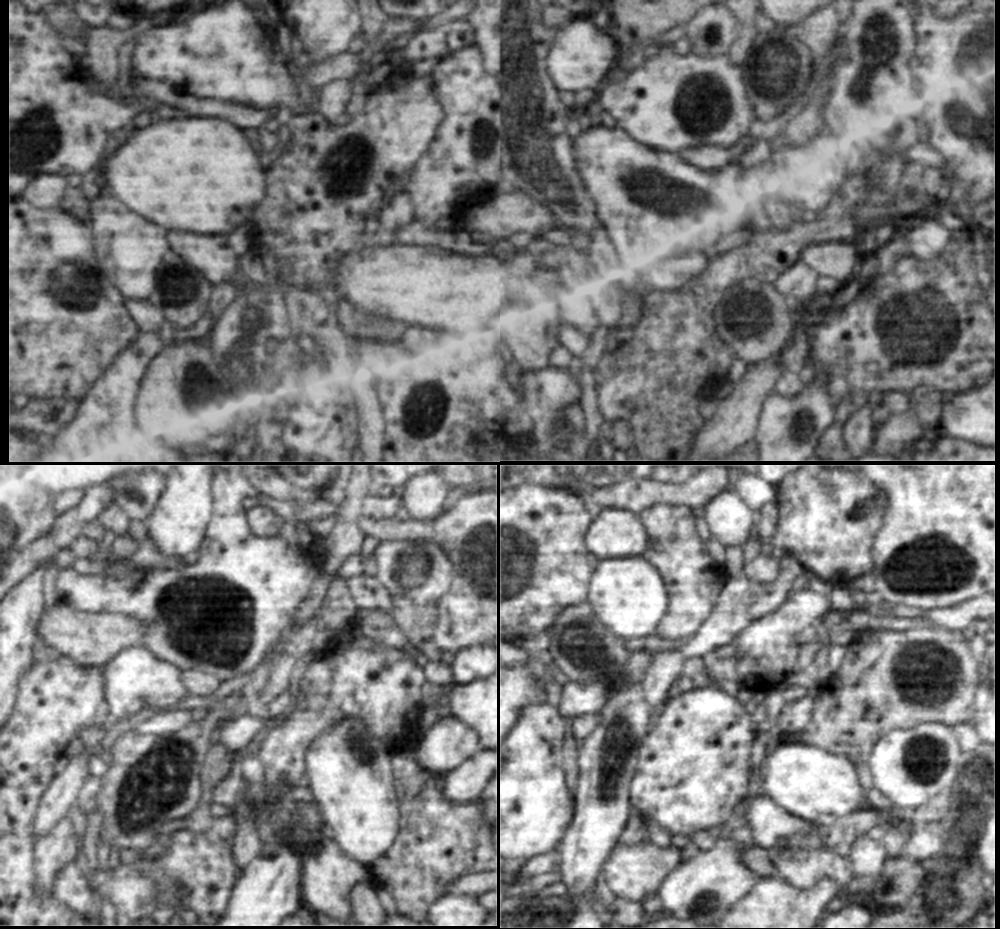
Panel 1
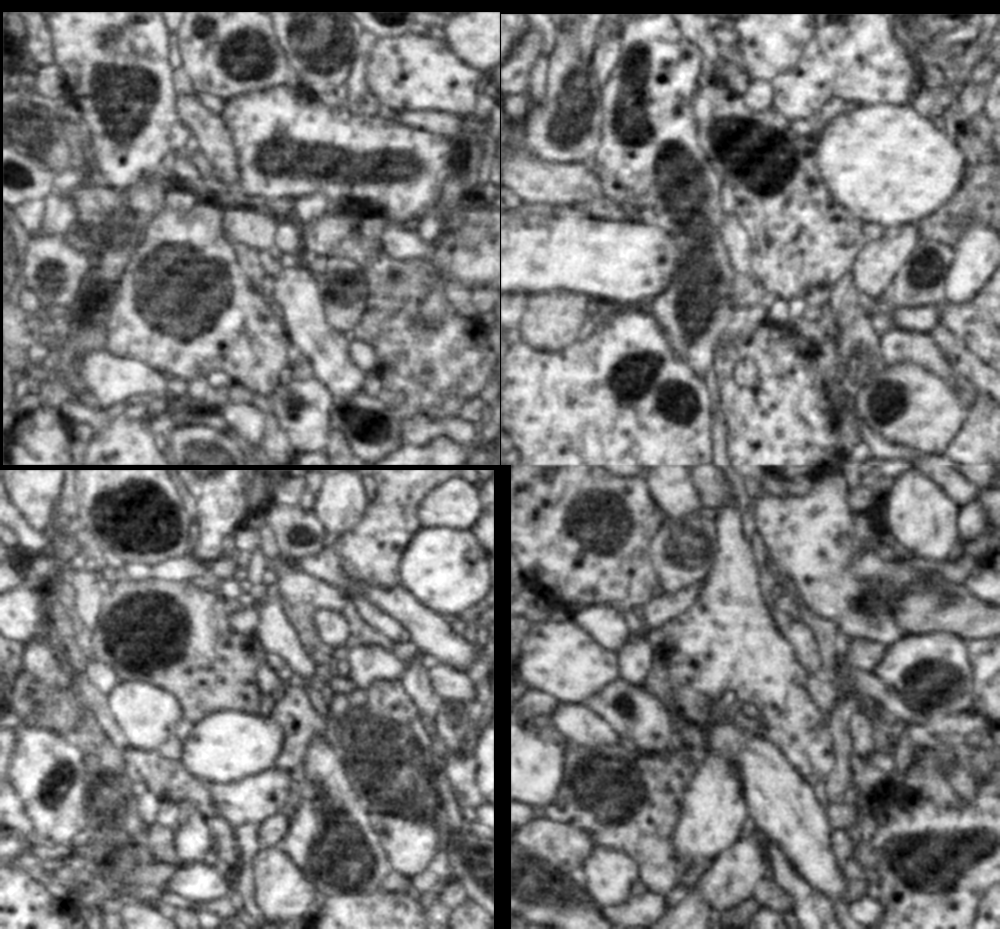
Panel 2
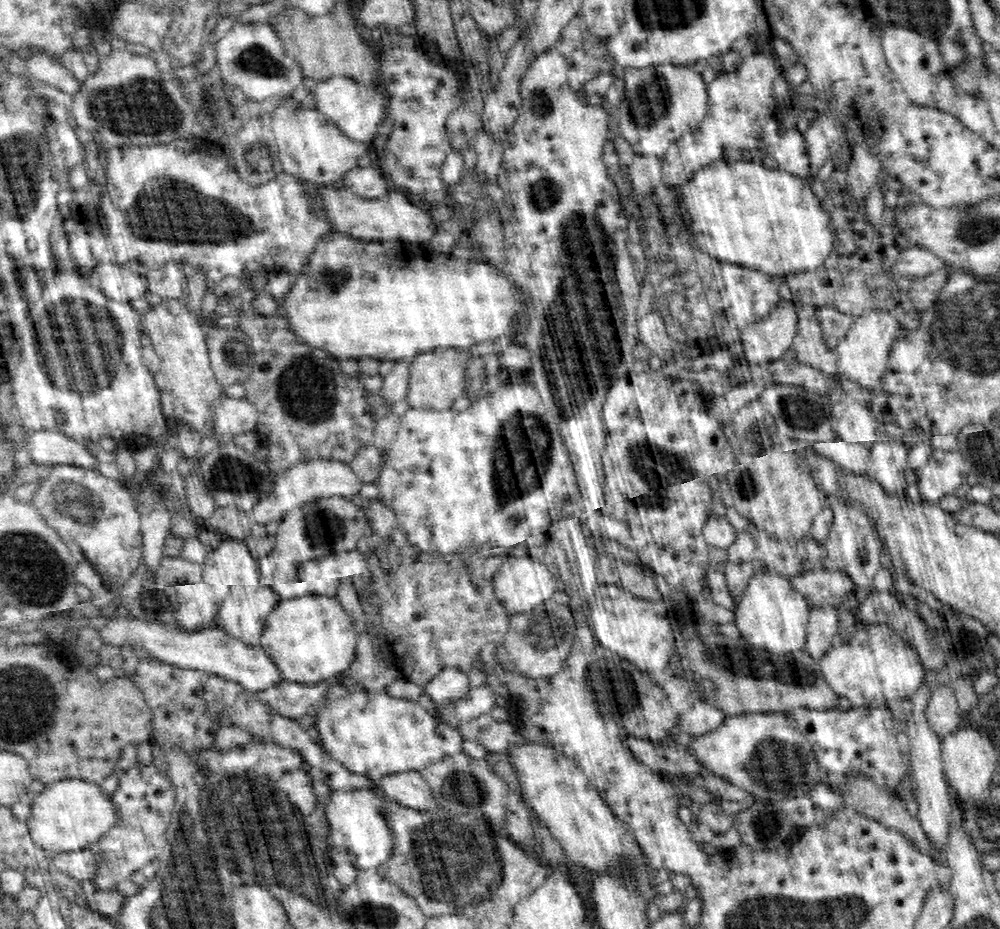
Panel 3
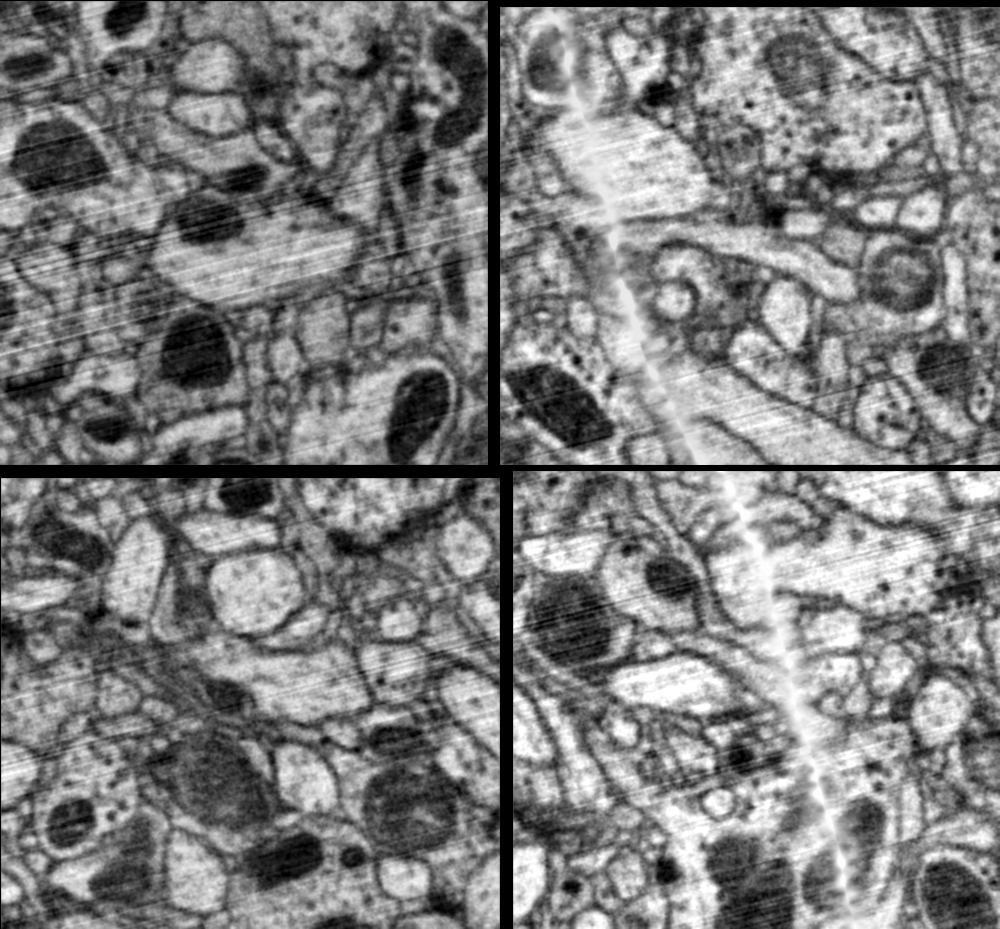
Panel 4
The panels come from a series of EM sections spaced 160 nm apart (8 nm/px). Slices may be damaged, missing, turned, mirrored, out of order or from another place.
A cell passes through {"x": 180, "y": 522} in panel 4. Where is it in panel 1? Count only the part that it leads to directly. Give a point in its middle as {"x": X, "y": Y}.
{"x": 614, "y": 533}

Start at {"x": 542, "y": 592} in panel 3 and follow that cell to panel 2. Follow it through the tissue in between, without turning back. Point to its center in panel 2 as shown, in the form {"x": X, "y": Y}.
{"x": 670, "y": 482}

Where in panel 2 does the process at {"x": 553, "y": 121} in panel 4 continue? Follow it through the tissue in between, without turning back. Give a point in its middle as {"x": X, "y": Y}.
{"x": 890, "y": 166}

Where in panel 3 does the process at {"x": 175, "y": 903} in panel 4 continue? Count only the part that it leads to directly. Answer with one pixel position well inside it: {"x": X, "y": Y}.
{"x": 263, "y": 918}

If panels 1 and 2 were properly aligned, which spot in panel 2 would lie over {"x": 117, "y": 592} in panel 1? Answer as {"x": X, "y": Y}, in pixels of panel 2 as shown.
{"x": 980, "y": 576}

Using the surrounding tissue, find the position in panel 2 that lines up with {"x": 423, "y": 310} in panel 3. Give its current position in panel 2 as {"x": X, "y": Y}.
{"x": 526, "y": 255}

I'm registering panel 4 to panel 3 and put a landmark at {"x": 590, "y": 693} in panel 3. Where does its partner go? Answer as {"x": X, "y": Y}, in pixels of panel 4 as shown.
{"x": 556, "y": 632}

